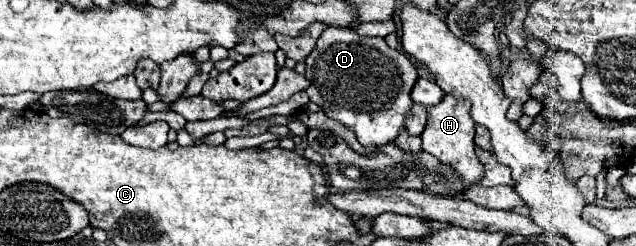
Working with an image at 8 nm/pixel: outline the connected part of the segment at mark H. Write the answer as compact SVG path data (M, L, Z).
M446 94L440 104L428 108L428 124L422 132L422 150L438 158L440 164L450 166L466 184L480 184L484 178L484 168L474 152L474 128L476 124L470 116L470 102Z

